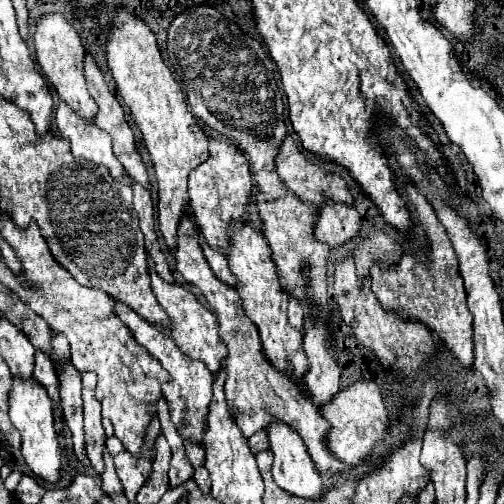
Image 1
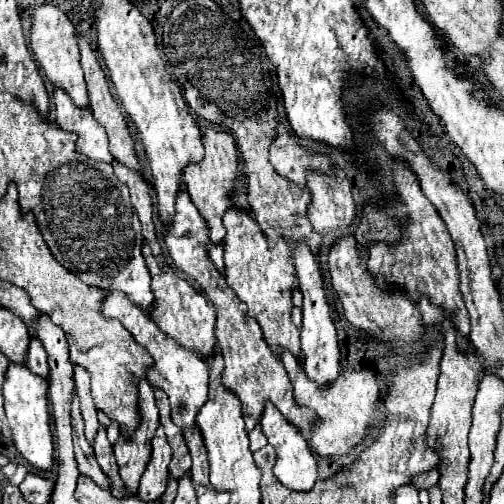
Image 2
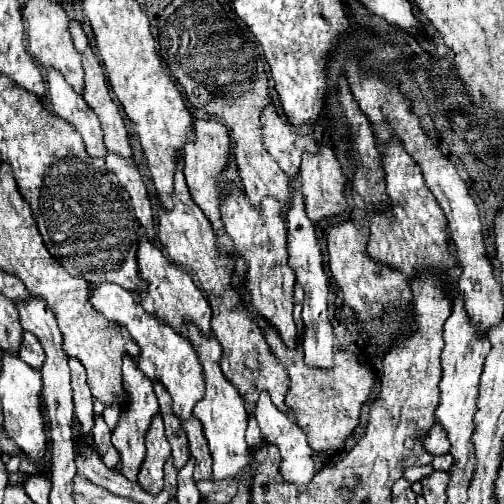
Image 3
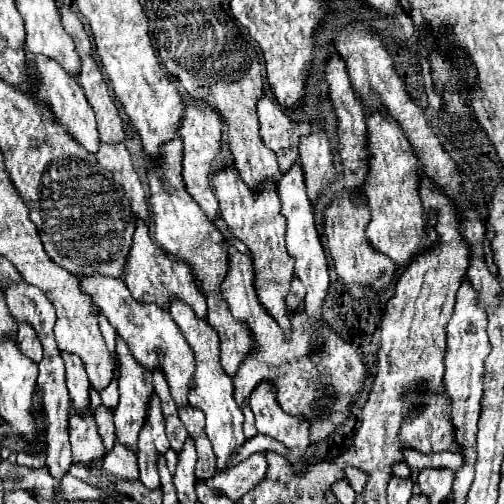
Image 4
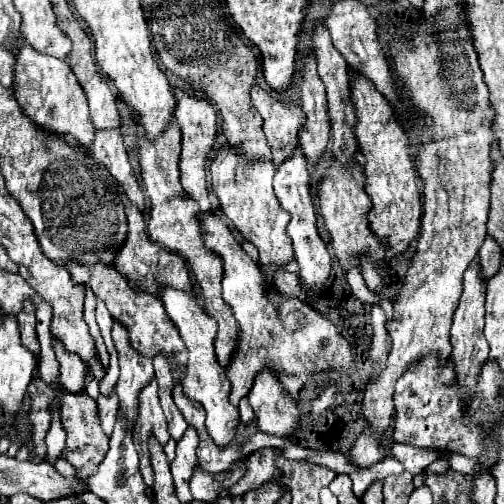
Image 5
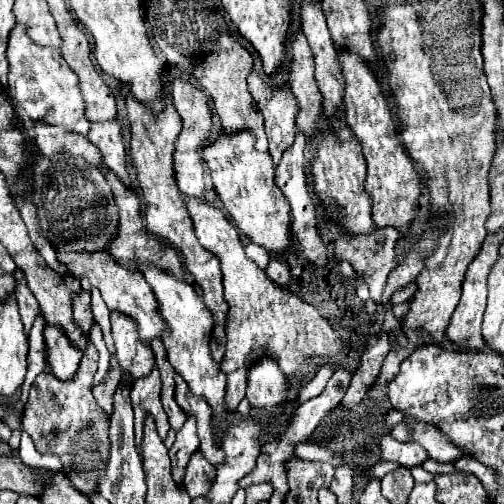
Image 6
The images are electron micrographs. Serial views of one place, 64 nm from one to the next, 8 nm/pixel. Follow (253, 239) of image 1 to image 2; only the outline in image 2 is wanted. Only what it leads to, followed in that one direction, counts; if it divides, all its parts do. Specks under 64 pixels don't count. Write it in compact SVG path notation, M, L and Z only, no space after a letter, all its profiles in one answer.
M230 208L224 214L224 226L224 262L228 286L242 302L246 302L248 316L252 316L260 324L264 340L270 346L272 354L280 358L282 350L290 350L298 362L304 362L304 354L300 350L300 330L290 320L296 270L292 268L288 244L284 240L278 240L276 246L270 248L270 242L264 232L260 232L256 220L238 208Z

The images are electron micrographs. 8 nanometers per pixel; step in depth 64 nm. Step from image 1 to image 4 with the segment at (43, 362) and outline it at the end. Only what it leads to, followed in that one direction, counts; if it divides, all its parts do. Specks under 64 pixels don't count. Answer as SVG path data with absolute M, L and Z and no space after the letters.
M20 324L20 332L18 332L18 348L24 356L28 356L32 362L40 362L44 352L40 348L40 340L36 336L36 332L32 332L32 328L28 328L26 324Z

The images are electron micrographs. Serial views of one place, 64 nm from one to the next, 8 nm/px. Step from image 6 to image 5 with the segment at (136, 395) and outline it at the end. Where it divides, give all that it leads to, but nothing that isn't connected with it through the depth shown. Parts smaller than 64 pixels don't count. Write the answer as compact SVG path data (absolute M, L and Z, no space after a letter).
M152 380L152 384L148 384L144 392L140 392L140 420L136 422L136 428L134 428L134 446L140 456L140 472L146 486L152 486L154 482L150 450L148 450L150 436L154 436L160 442L160 446L166 446L166 442L170 440L168 426L160 408L158 392L156 392L156 380Z

